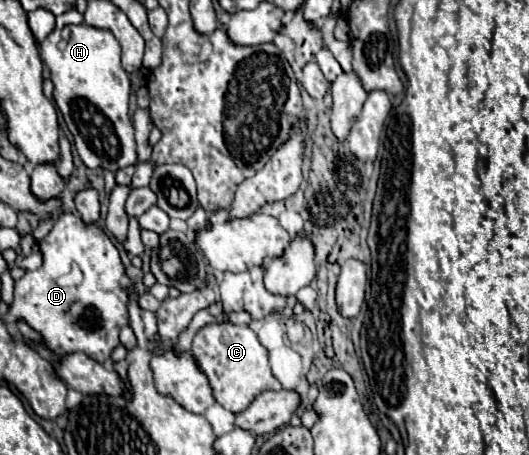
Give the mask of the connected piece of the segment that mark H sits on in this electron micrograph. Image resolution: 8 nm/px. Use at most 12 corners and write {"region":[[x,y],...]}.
{"region":[[113,33],[41,43],[53,99],[89,169],[137,165]]}

